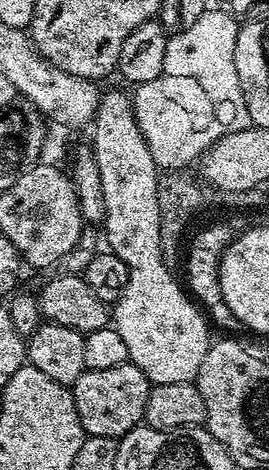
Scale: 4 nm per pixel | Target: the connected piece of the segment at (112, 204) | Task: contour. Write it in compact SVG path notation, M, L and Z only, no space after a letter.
M104 90L95 114L93 130L95 136L89 140L89 146L97 157L97 169L101 169L101 189L105 193L105 218L101 230L107 234L106 246L111 254L121 257L121 261L125 261L125 269L129 269L129 285L125 285L125 293L121 293L121 297L113 304L113 326L117 333L121 333L125 346L129 348L130 363L141 369L152 385L173 385L173 381L192 382L213 342L212 328L208 316L188 294L184 284L175 280L171 272L174 270L163 259L159 220L161 209L157 205L157 185L161 171L155 166L153 153L149 153L149 145L137 125L132 96L128 92L126 95L123 91Z

